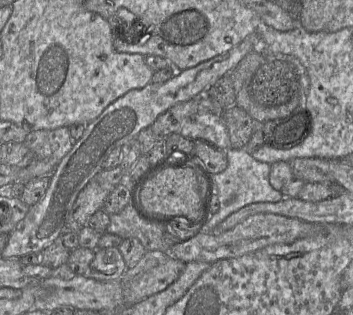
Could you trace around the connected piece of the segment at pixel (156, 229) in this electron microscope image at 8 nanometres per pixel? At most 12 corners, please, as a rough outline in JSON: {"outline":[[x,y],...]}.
{"outline":[[131,204],[110,215],[107,232],[169,253],[180,241],[167,226],[141,218]]}

